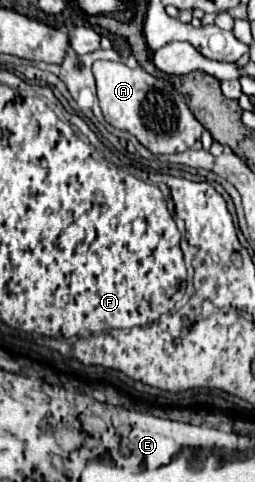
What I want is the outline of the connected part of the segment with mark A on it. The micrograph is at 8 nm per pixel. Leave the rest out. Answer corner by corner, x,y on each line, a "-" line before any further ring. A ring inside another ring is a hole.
95,61
93,75
105,121
115,129
137,137
139,143
153,155
187,151
201,137
203,125
193,117
183,95
169,81
149,75
141,67
129,69
127,65
115,61

